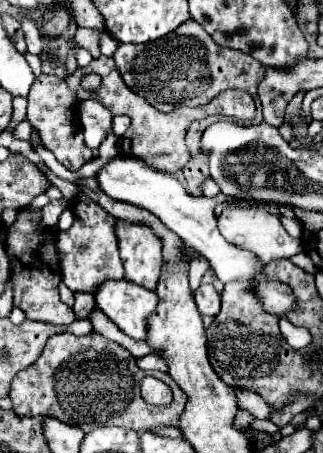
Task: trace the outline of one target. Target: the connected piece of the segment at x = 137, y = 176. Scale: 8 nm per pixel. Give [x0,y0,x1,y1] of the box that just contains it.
[95,153,295,315]

